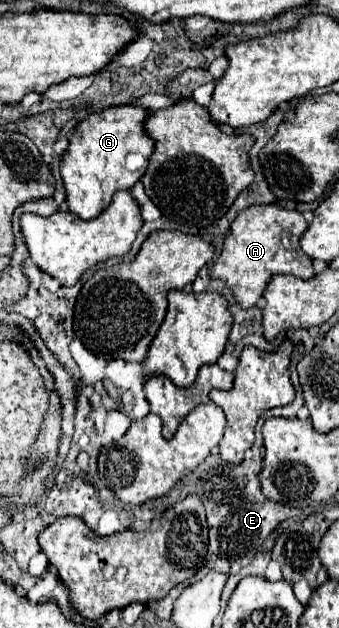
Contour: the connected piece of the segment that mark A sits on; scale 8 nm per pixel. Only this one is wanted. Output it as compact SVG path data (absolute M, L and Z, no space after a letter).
M277 204L249 206L237 214L225 236L221 256L209 268L209 276L223 280L231 290L233 298L241 308L255 306L273 274L291 274L303 280L315 276L311 268L311 258L301 252L299 238L307 230L307 222L301 212L285 210Z

